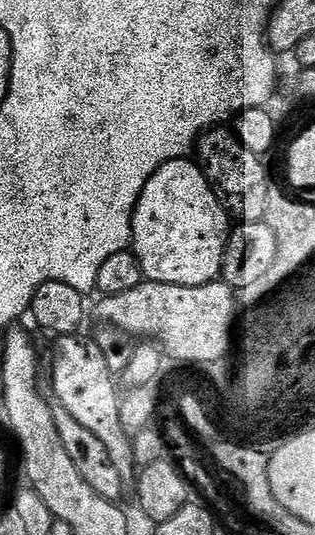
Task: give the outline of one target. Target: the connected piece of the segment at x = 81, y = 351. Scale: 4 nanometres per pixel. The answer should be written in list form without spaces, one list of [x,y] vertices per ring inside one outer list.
[[[61,336],[56,339],[57,347],[53,350],[53,392],[57,396],[60,409],[67,411],[83,428],[95,432],[111,456],[111,464],[123,480],[134,477],[133,440],[123,428],[121,419],[121,398],[115,375],[107,368],[102,349],[93,342],[92,337]]]

